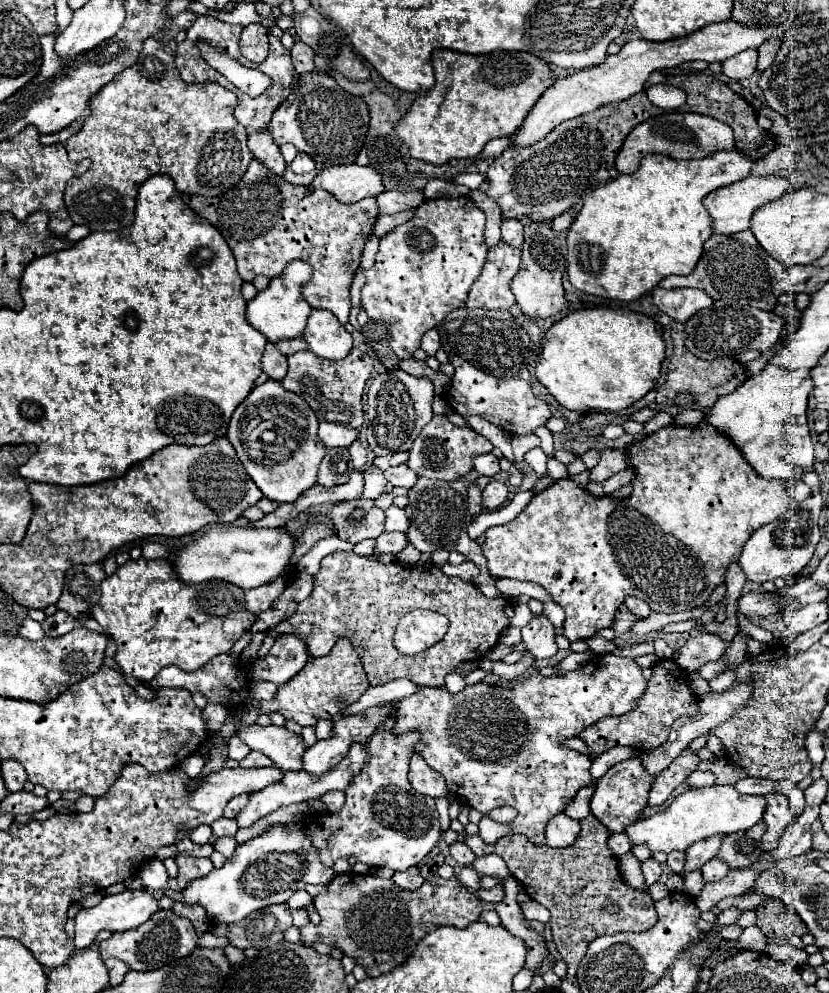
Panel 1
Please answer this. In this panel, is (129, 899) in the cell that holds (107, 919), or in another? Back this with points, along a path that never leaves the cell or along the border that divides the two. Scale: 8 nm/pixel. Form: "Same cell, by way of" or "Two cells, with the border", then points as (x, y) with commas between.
Same cell, by way of (118, 910)

